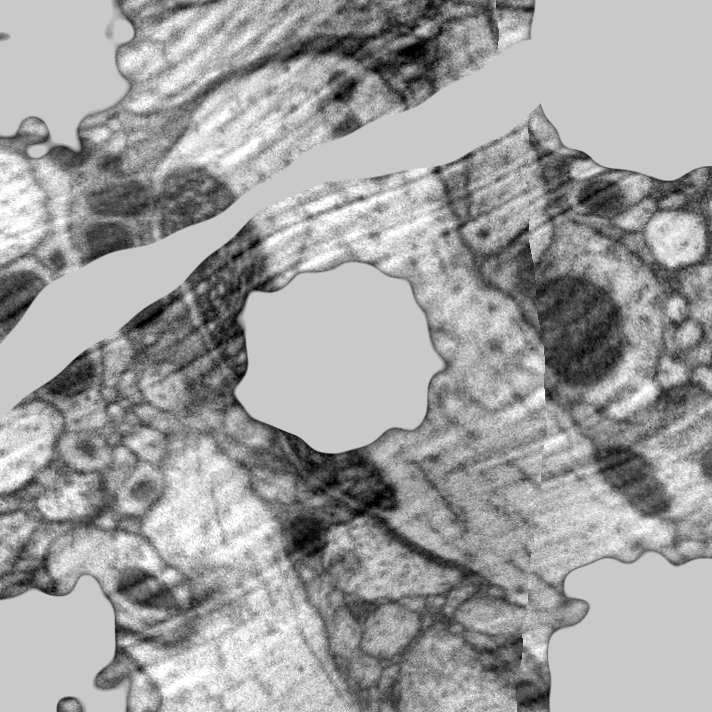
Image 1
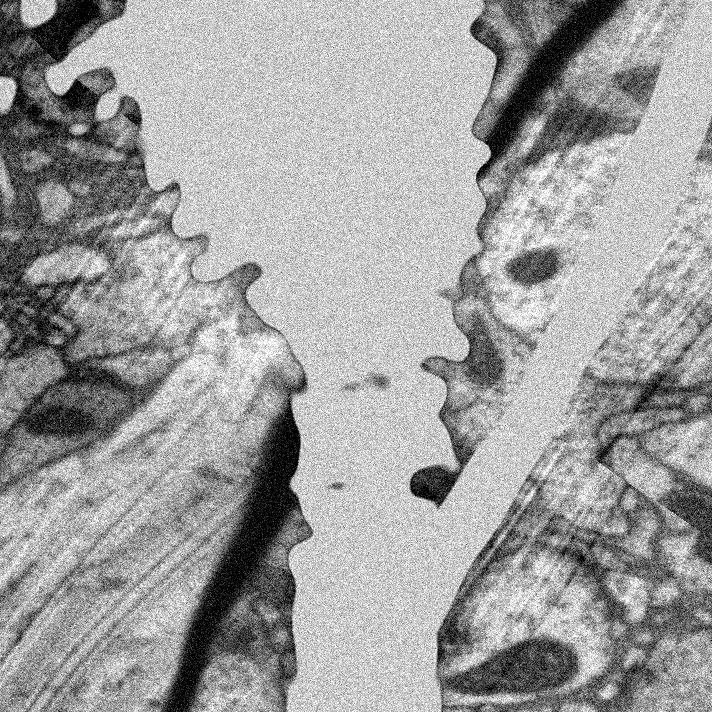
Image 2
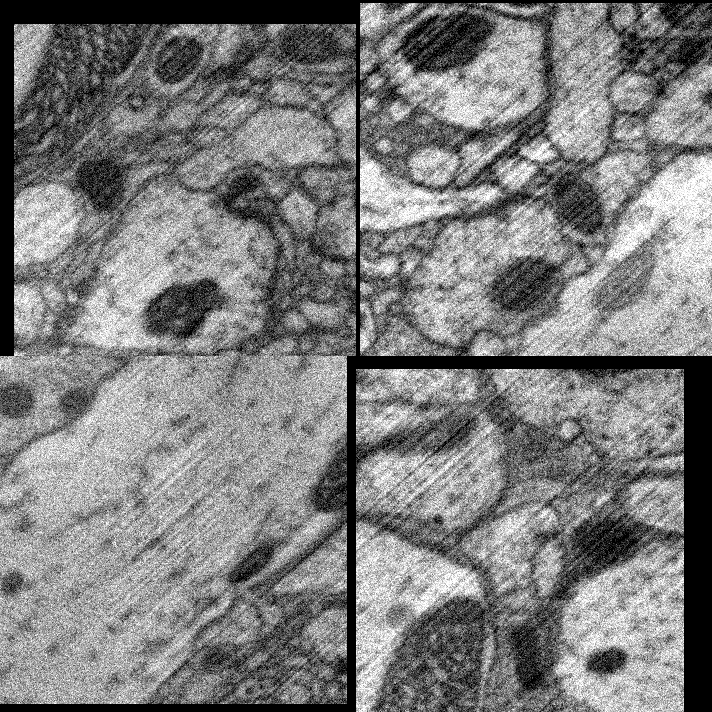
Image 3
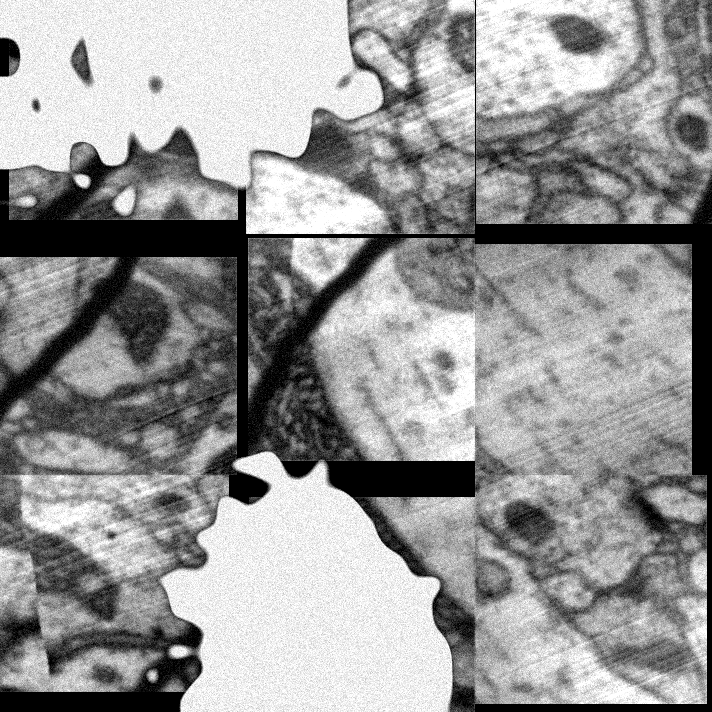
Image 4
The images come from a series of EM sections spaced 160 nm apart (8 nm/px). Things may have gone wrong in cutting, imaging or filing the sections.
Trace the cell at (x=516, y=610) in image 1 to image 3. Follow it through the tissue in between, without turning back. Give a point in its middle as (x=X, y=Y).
(x=243, y=624)

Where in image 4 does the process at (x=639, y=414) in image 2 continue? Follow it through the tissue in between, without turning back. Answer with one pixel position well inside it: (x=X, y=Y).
(x=600, y=181)

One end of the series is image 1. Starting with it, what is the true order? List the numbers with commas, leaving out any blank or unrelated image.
1, 3, 4, 2

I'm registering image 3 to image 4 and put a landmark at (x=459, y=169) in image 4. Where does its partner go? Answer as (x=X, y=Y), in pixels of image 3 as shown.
(x=482, y=551)

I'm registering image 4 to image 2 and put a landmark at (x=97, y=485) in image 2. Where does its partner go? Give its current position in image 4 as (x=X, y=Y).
(x=592, y=259)

